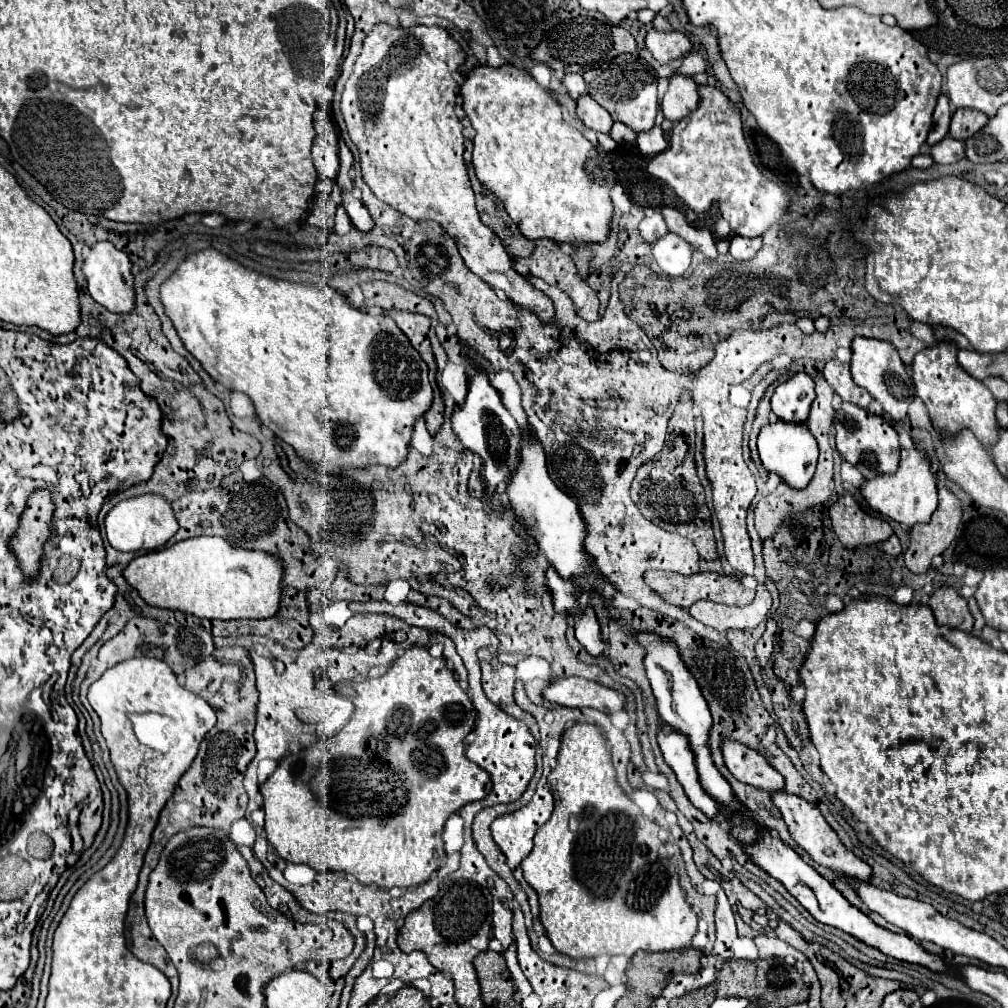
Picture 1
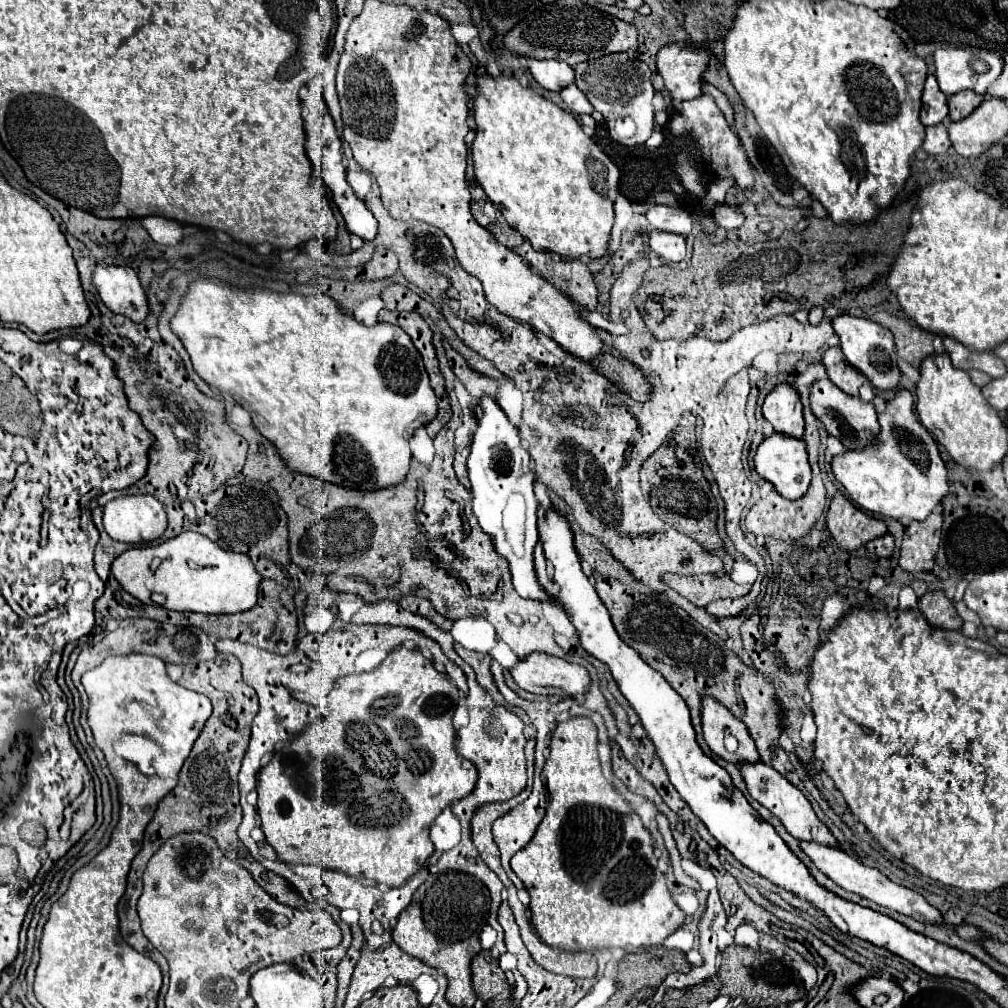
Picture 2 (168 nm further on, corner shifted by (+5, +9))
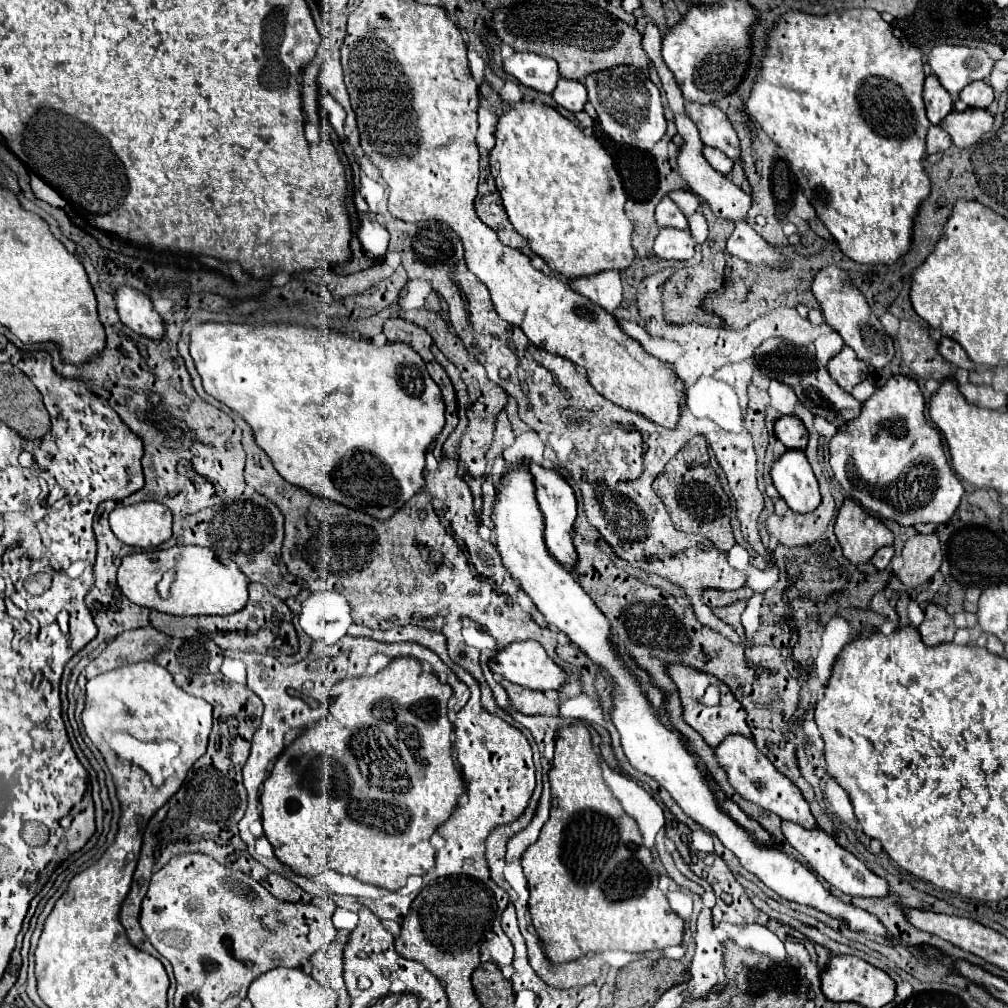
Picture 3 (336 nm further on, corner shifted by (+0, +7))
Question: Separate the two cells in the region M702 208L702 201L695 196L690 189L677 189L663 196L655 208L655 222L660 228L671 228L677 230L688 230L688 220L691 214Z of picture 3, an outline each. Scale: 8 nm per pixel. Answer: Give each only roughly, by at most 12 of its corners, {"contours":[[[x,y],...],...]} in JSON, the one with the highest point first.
{"contours":[[[690,189],[667,195],[689,217],[702,208],[702,201]],[[668,195],[655,208],[660,228],[688,230],[687,216]]]}

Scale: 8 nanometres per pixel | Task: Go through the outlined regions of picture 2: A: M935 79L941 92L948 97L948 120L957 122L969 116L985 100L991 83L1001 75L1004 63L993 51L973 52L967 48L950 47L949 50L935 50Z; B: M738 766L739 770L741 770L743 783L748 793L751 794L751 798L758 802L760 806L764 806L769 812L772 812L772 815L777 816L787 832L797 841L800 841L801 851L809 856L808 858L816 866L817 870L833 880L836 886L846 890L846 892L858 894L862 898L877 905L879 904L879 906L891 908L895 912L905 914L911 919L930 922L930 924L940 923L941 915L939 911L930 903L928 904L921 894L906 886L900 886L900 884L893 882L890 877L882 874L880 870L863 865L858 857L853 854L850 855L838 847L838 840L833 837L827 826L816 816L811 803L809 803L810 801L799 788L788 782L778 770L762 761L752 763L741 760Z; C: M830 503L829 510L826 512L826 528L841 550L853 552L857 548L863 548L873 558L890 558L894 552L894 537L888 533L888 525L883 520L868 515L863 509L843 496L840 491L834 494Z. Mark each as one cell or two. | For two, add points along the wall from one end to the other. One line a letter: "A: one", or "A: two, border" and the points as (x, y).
A: two, border (986, 95), (973, 90), (961, 90), (947, 96)
B: two, border (800, 841), (802, 839), (814, 840), (818, 843), (835, 845), (837, 847)
C: two, border (887, 533), (875, 537), (862, 547)

